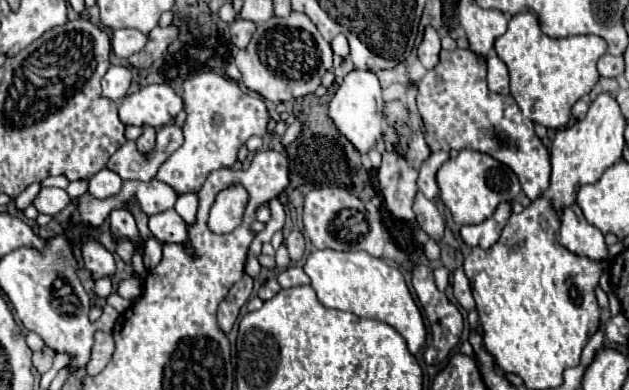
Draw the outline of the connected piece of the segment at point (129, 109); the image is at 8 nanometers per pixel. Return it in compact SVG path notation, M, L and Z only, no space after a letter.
M149 84L119 104L119 118L127 126L165 126L183 110L181 98L167 84Z

